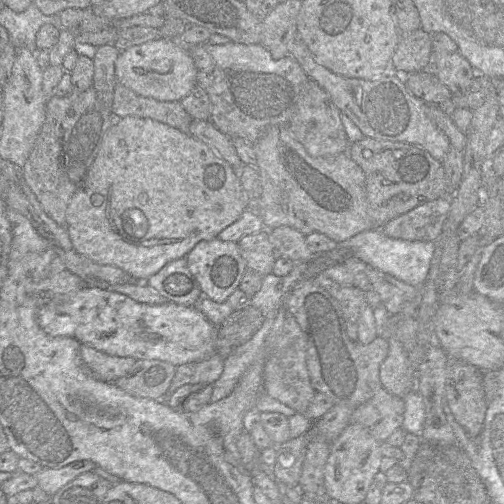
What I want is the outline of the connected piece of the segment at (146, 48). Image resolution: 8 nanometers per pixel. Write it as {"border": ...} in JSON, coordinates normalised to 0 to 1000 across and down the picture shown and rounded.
{"border":[[[313,75],[242,99],[228,121],[234,165],[270,187],[315,200],[359,200],[389,169],[389,133],[375,93],[351,79]]]}

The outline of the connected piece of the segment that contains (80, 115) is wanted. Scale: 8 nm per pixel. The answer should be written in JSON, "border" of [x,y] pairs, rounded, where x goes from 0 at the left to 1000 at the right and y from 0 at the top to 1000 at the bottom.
{"border":[[[185,173],[127,192],[107,188],[93,198],[89,242],[44,337],[48,359],[71,387],[91,425],[115,446],[131,448],[131,415],[139,395],[169,361],[204,272],[226,240],[222,218],[196,198]]]}

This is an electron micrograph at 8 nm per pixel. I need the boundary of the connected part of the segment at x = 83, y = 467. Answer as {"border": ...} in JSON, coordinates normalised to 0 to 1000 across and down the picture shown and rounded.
{"border":[[[163,913],[121,929],[87,929],[71,940],[75,966],[105,986],[127,962],[190,927],[192,923],[179,913]]]}

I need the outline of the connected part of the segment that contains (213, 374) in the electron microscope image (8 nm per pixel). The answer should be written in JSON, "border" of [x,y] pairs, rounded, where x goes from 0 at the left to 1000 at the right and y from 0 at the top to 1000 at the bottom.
{"border":[[[429,700],[401,716],[351,726],[327,796],[359,766],[397,760],[423,762],[442,738],[444,716],[446,708]]]}

